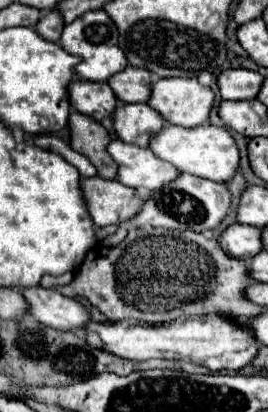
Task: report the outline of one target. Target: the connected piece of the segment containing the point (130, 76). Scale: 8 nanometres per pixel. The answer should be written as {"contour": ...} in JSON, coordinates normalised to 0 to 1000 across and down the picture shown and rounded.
{"contour":[[[474,160],[459,175],[414,184],[407,209],[451,248],[549,248],[563,233],[563,175],[504,160]]]}

